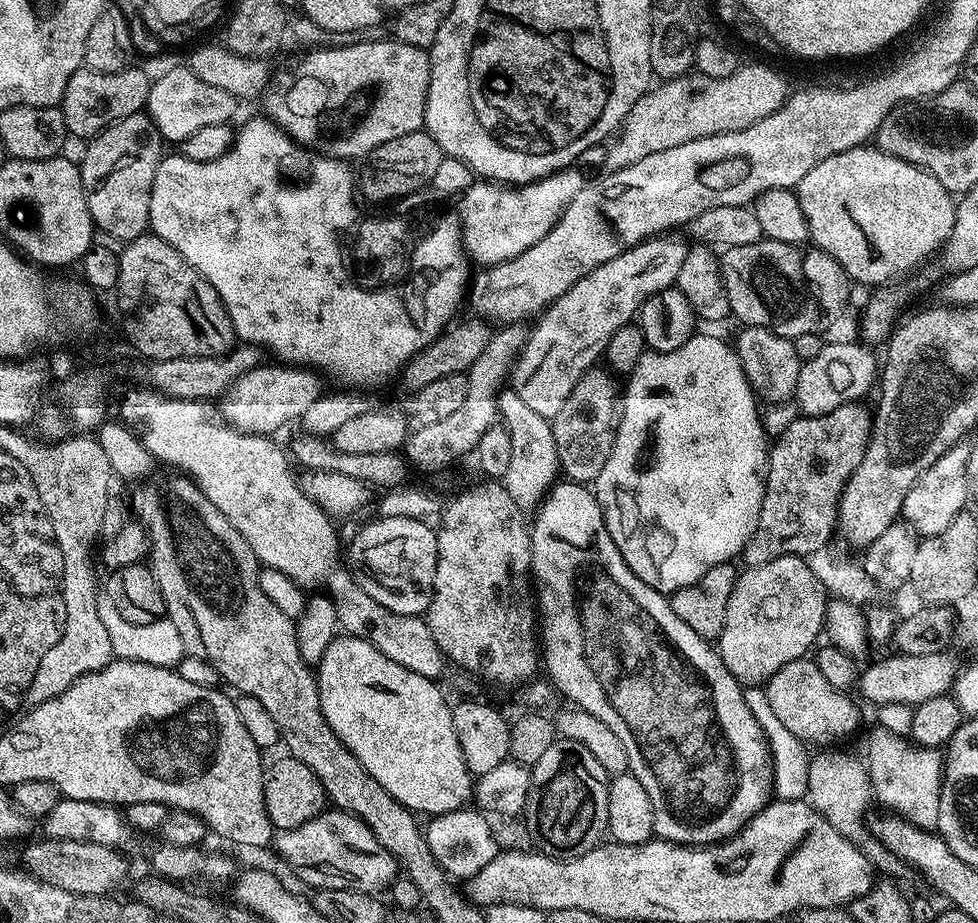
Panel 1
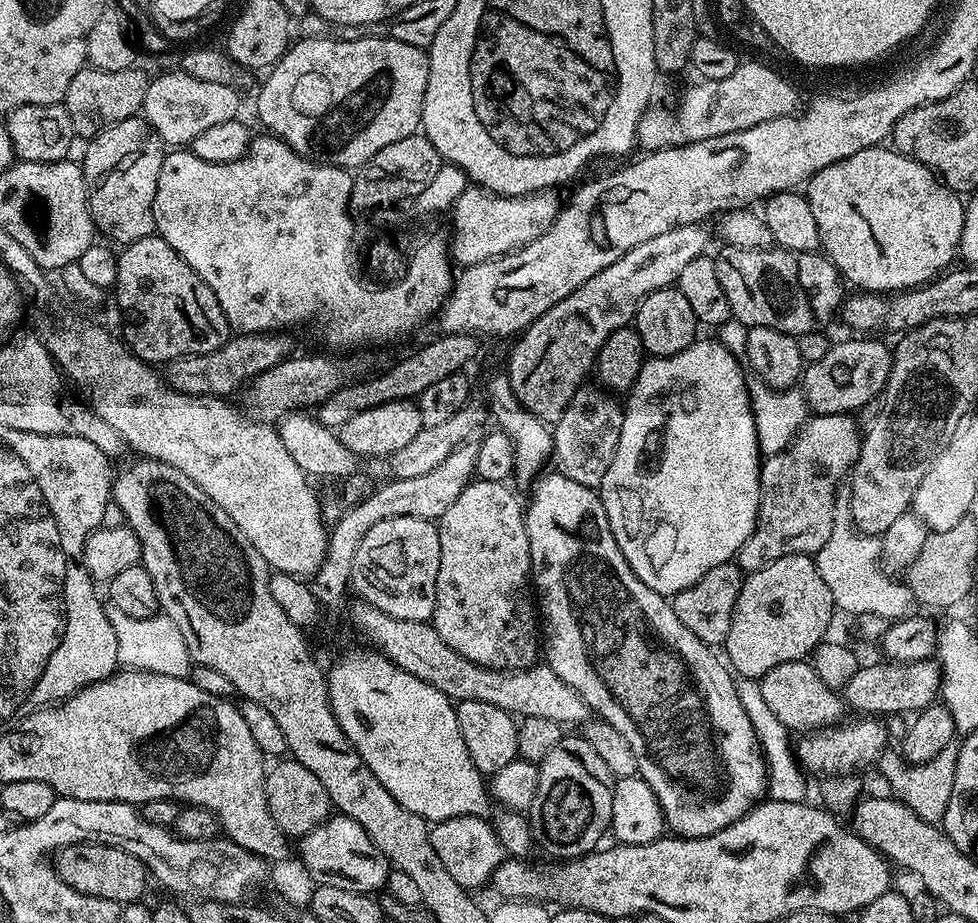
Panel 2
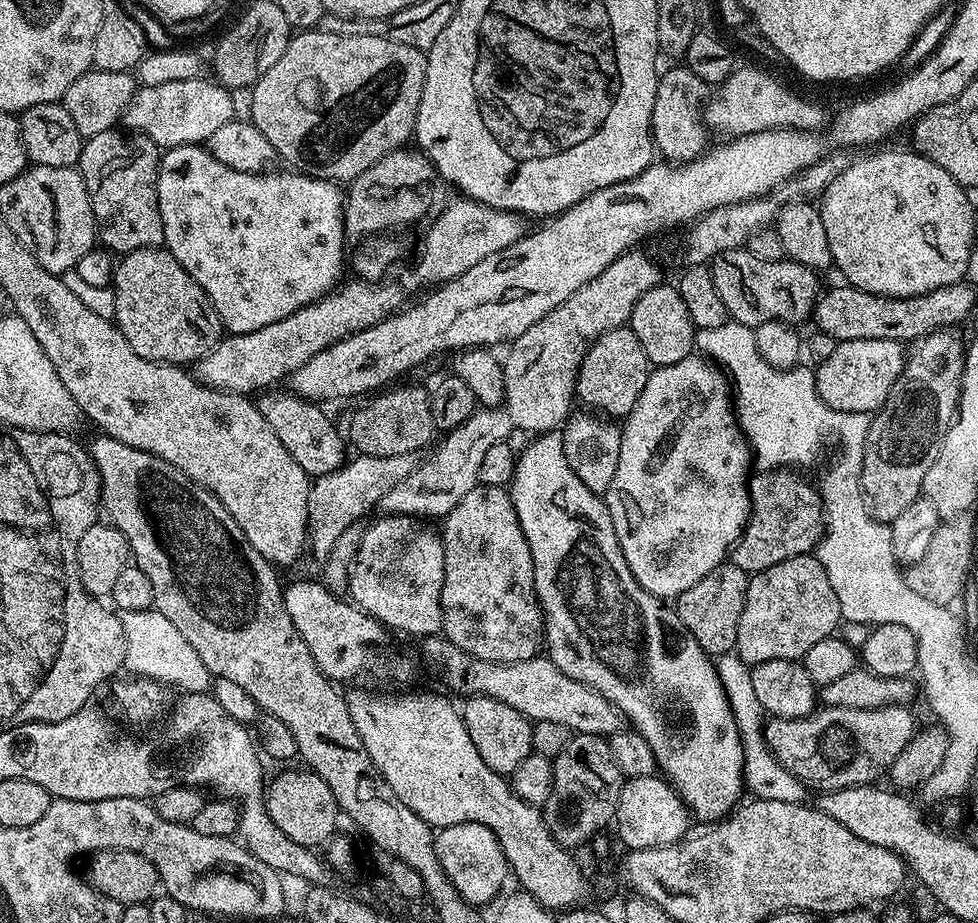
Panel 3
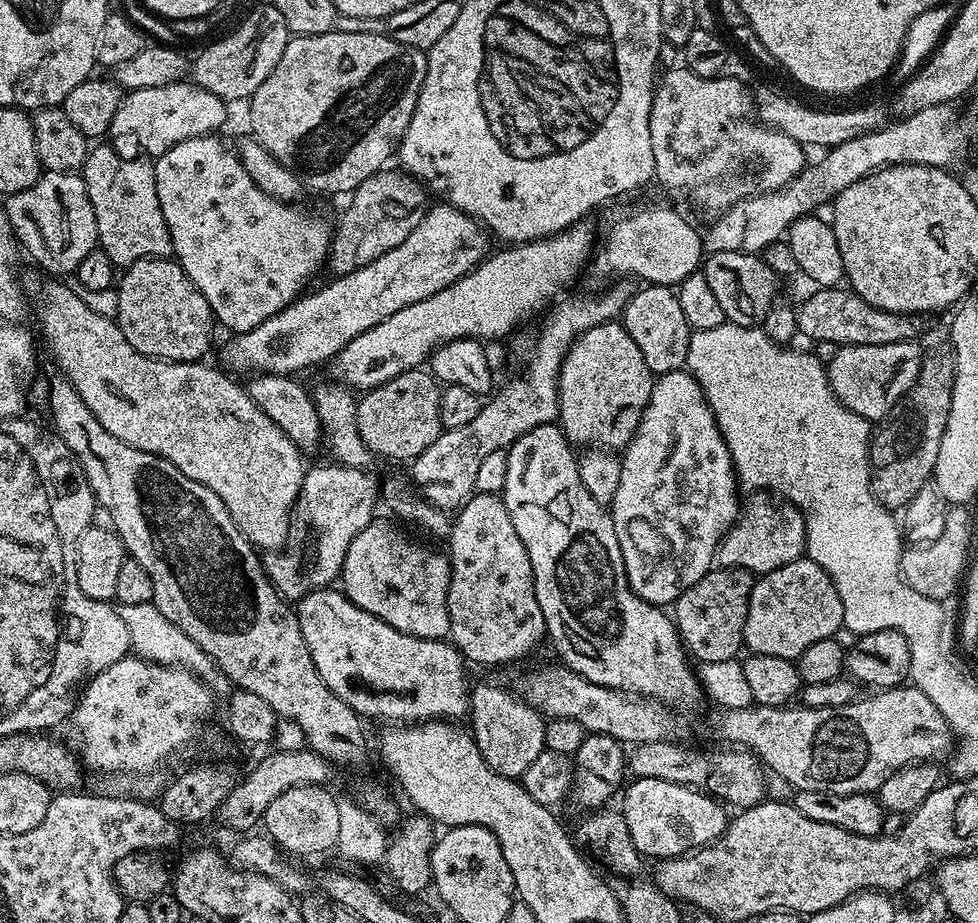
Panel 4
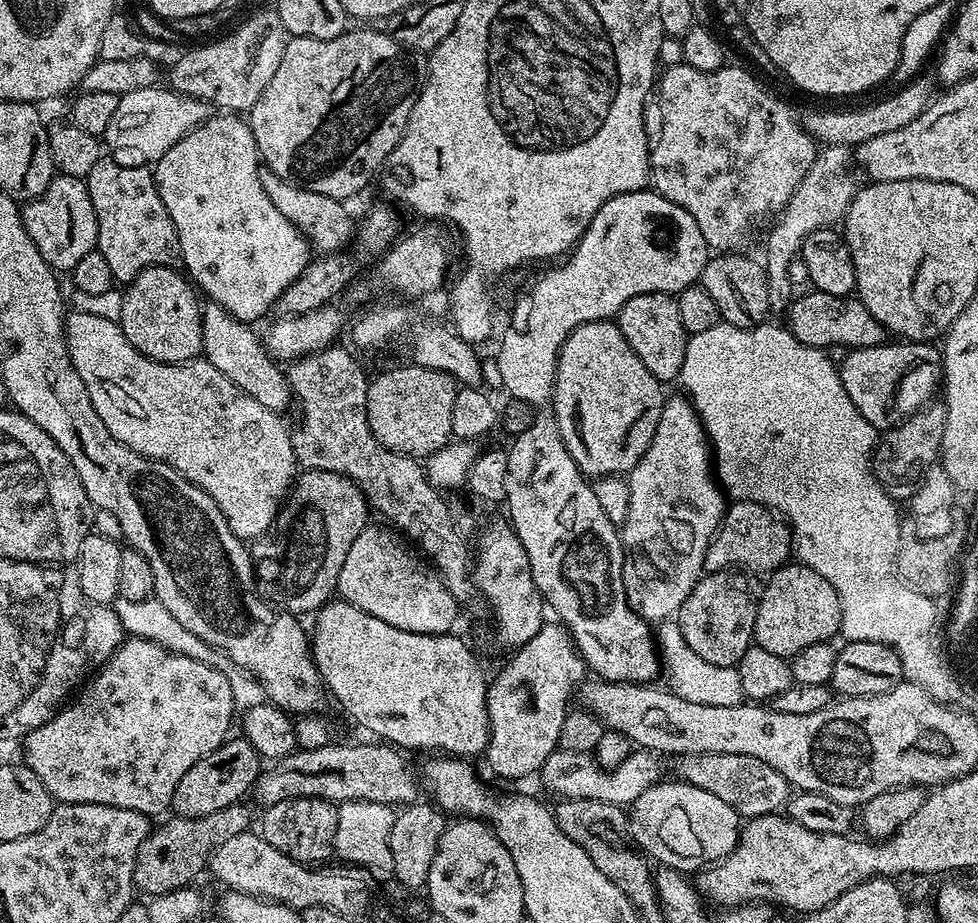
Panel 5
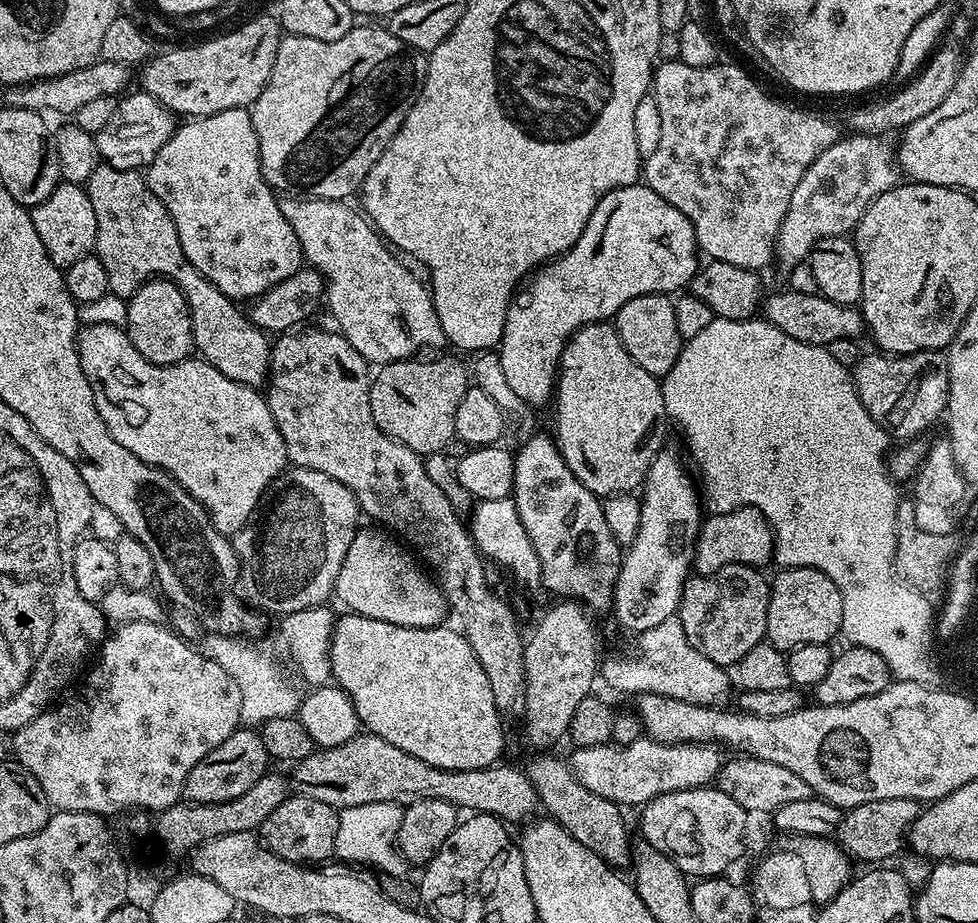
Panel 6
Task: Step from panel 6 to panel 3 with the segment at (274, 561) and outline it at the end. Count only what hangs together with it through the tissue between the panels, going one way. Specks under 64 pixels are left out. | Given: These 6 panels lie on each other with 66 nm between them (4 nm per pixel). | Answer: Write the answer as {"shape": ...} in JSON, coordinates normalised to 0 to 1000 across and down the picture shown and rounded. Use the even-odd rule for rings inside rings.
{"shape":[[[364,492],[361,495],[361,498],[359,495],[349,503],[346,509],[324,516],[318,521],[315,531],[314,588],[317,598],[326,605],[334,605],[337,596],[342,596],[342,587],[350,583],[353,574],[360,568],[368,568],[371,559],[388,547],[391,535],[395,535],[399,527],[411,522],[411,518],[422,511],[427,502],[422,492],[403,492],[395,496]]]}

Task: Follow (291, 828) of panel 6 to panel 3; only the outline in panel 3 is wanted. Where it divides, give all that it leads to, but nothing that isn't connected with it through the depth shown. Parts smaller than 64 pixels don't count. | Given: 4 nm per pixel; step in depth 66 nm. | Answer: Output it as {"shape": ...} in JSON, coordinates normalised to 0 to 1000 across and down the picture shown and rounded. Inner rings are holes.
{"shape":[[[307,832],[286,836],[279,845],[277,842],[273,846],[270,872],[280,895],[284,895],[284,899],[288,899],[297,912],[305,912],[311,919],[323,921],[326,914],[327,918],[334,915],[345,905],[346,876],[342,860],[337,860],[337,852],[333,852],[330,843],[324,836]]]}

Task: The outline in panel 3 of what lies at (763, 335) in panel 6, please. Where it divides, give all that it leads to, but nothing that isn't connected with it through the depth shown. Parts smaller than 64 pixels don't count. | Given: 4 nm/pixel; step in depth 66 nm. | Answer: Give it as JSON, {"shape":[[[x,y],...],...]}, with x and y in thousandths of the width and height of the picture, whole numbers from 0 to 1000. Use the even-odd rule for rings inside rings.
{"shape":[[[745,349],[738,353],[729,353],[728,356],[715,356],[712,361],[711,380],[719,384],[721,387],[727,388],[742,404],[743,411],[746,413],[746,425],[751,430],[751,445],[753,449],[753,457],[757,460],[757,467],[760,468],[761,475],[767,486],[767,498],[770,504],[773,503],[777,511],[792,511],[796,507],[804,507],[807,509],[823,509],[838,493],[842,492],[843,485],[847,485],[850,481],[855,481],[855,485],[859,489],[859,494],[855,494],[851,498],[851,507],[847,507],[843,511],[843,517],[836,520],[836,532],[838,534],[838,544],[843,551],[843,579],[838,582],[837,589],[832,595],[832,601],[837,607],[840,618],[845,618],[845,626],[849,626],[849,635],[853,635],[853,644],[857,644],[857,652],[861,655],[861,667],[864,673],[867,672],[871,676],[888,676],[887,678],[895,678],[898,676],[917,676],[918,678],[926,678],[926,683],[930,683],[930,687],[935,687],[938,702],[946,703],[947,698],[951,696],[951,687],[962,689],[963,691],[978,691],[979,684],[976,681],[976,672],[970,663],[962,662],[962,659],[954,658],[954,652],[947,652],[947,648],[943,648],[940,644],[935,644],[935,639],[930,639],[930,635],[924,629],[924,620],[916,610],[916,602],[912,599],[912,574],[905,564],[897,563],[892,558],[892,553],[888,548],[887,542],[883,541],[883,529],[879,525],[879,515],[881,514],[881,492],[885,483],[885,475],[888,473],[888,462],[890,451],[887,446],[858,446],[849,440],[845,440],[845,436],[840,436],[840,431],[836,427],[836,418],[834,417],[834,405],[829,398],[815,397],[813,399],[792,399],[787,397],[787,392],[783,392],[783,388],[779,388],[779,384],[775,384],[775,375],[771,371],[771,359],[764,355],[761,351]]]}

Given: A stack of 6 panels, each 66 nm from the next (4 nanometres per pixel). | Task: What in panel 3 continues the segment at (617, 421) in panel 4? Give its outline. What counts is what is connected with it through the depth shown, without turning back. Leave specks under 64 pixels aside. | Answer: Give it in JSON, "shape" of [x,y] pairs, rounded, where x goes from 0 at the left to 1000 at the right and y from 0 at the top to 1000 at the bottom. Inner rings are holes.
{"shape":[[[646,354],[629,355],[612,364],[595,388],[589,406],[588,432],[592,437],[594,433],[601,441],[598,443],[606,447],[617,449],[622,453],[640,453],[648,444],[652,427],[656,427],[656,418],[661,418],[664,402],[661,379],[656,379],[656,371],[652,371]]]}

